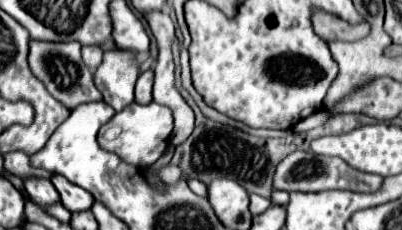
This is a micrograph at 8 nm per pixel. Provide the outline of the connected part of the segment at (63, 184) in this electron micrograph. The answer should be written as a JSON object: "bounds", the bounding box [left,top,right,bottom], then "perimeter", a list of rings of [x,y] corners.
{"bounds":[51,174,93,212],"perimeter":[[[53,174],[51,176],[51,184],[55,186],[55,190],[59,192],[59,198],[61,198],[61,204],[69,210],[69,212],[81,212],[81,210],[89,210],[91,204],[93,204],[93,196],[79,188],[77,184],[71,184],[67,178],[59,176],[59,174]]]}

